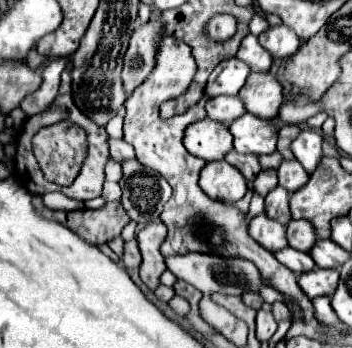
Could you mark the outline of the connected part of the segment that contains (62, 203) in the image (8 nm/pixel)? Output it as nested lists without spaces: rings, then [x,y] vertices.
[[[45,193],[45,195],[43,195],[43,203],[49,205],[51,209],[69,209],[69,211],[79,211],[79,209],[83,209],[83,201],[69,199],[69,197],[63,195],[63,193]]]

